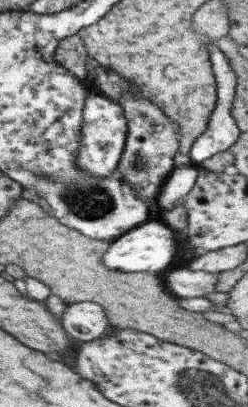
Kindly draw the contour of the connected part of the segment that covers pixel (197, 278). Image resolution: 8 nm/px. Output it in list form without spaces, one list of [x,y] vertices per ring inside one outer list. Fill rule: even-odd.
[[[185,266],[180,267],[180,270],[174,270],[174,272],[170,272],[168,276],[162,276],[162,278],[166,278],[166,284],[164,284],[164,286],[166,290],[170,292],[170,294],[174,295],[178,299],[190,299],[204,297],[205,294],[215,292],[217,274],[204,272],[201,270],[196,270],[196,272],[192,272],[192,270]]]

